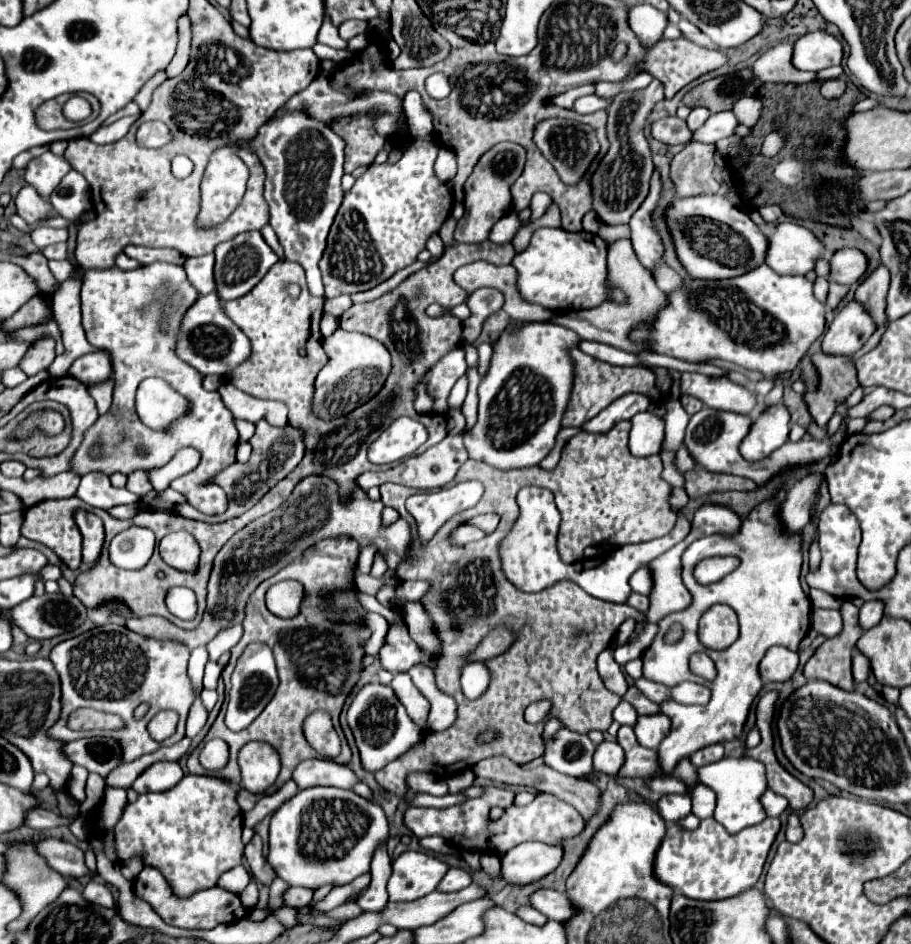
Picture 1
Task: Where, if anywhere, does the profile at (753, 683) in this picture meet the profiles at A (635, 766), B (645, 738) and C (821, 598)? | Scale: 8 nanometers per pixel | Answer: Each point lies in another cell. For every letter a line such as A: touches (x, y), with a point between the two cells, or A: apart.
A: touches (658, 763)
B: touches (668, 729)
C: touches (810, 601)

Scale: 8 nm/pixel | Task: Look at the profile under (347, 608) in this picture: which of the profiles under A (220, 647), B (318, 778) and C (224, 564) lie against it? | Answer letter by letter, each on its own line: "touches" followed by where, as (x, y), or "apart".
A: touches (240, 639)
B: touches (302, 761)
C: touches (304, 551)

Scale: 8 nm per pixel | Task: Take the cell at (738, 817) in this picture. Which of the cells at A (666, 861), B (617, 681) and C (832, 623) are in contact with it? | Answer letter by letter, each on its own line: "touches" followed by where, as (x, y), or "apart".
A: touches (738, 831)
B: apart
C: apart

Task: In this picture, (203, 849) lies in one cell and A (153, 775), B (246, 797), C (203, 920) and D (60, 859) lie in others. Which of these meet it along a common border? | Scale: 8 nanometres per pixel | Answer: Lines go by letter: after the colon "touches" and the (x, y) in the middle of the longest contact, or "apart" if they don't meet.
A: touches (165, 790)
B: touches (238, 803)
C: touches (171, 884)
D: apart

